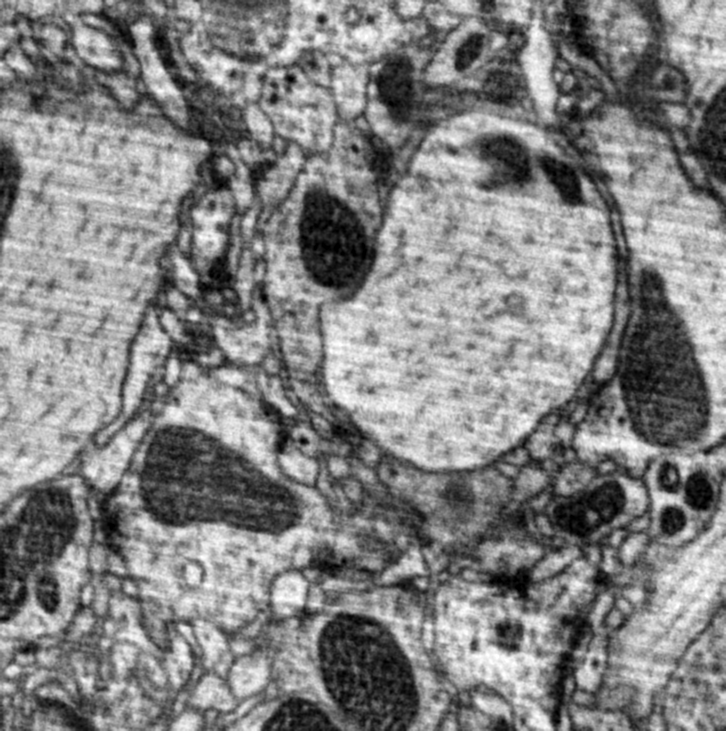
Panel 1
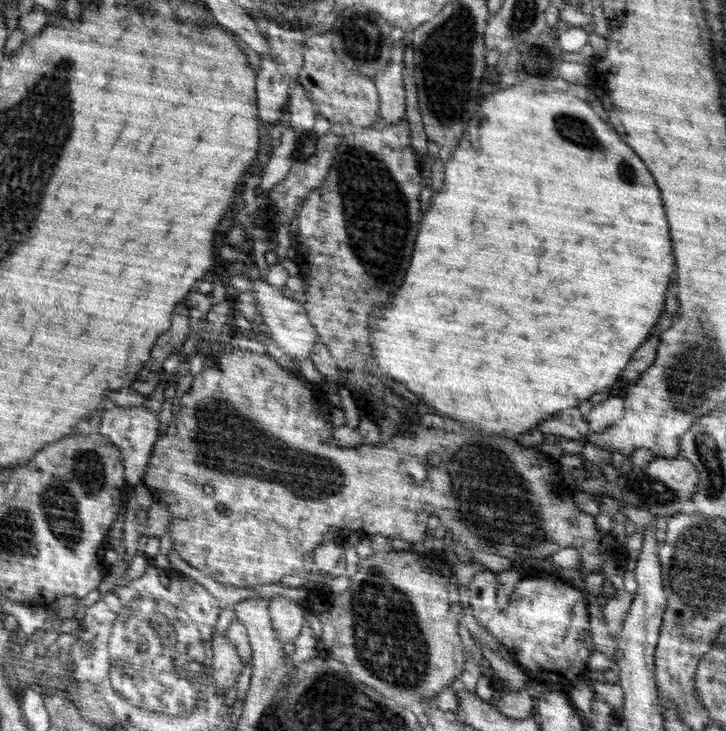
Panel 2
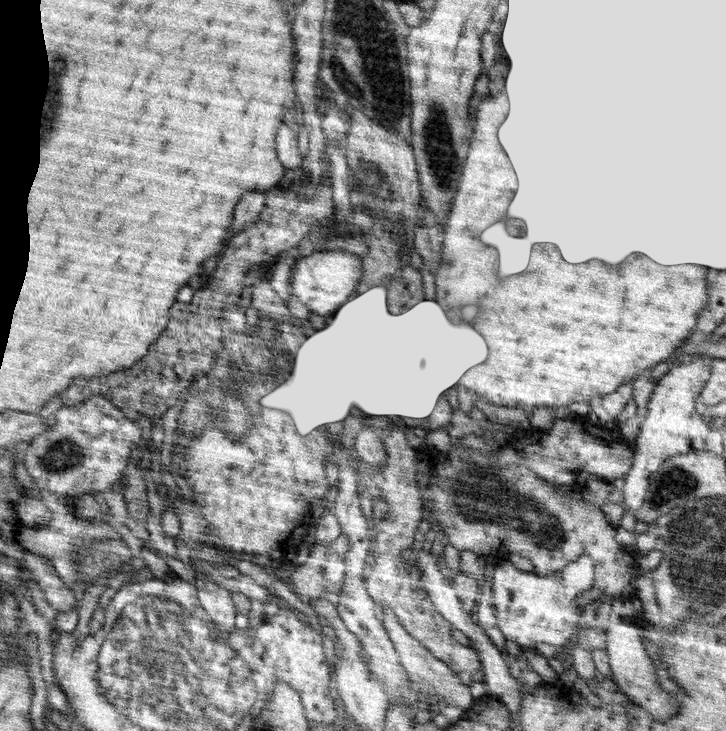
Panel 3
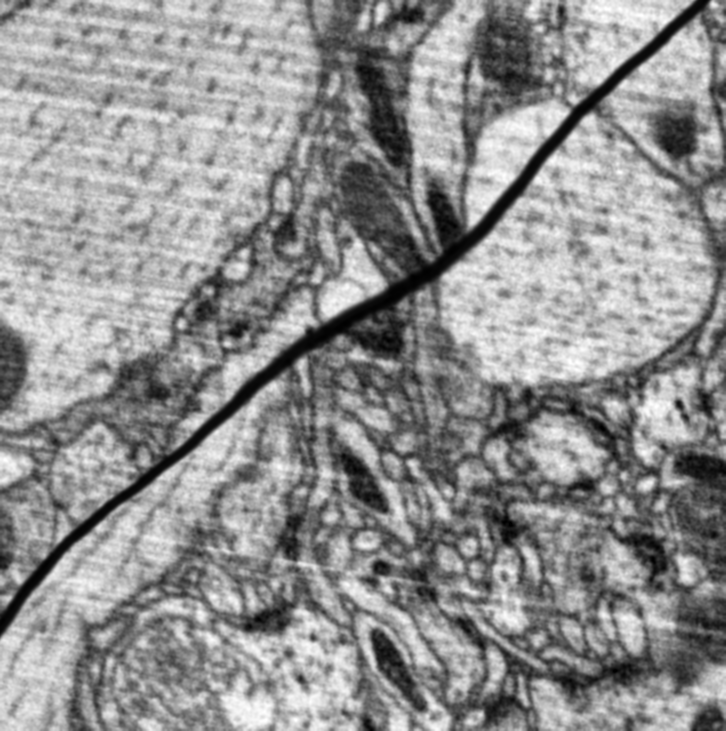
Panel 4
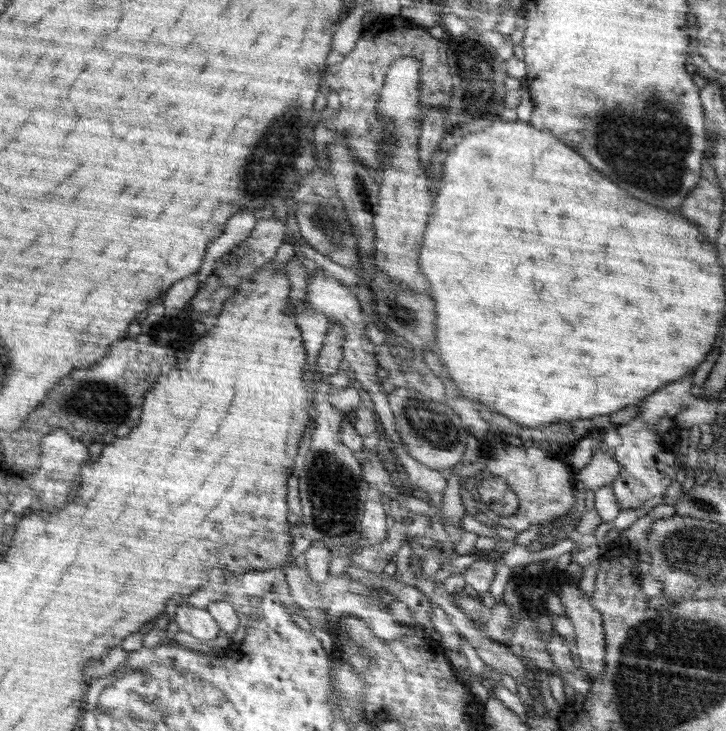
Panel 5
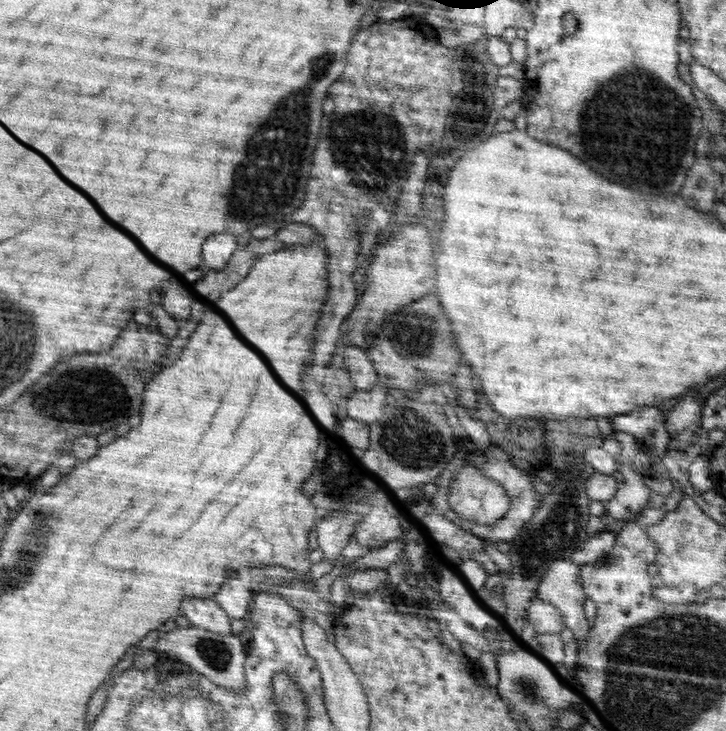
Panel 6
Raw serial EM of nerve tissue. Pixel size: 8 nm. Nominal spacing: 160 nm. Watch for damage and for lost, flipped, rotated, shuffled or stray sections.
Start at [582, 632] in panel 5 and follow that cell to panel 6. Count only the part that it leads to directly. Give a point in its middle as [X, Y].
[561, 585]

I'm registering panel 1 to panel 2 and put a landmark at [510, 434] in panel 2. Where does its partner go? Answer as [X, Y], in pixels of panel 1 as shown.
[478, 461]

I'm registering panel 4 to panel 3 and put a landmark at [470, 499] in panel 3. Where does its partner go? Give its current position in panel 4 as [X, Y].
[470, 494]

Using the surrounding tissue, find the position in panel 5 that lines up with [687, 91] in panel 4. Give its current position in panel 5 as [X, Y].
[671, 134]

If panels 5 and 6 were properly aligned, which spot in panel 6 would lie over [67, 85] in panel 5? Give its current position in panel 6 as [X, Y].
[63, 89]

